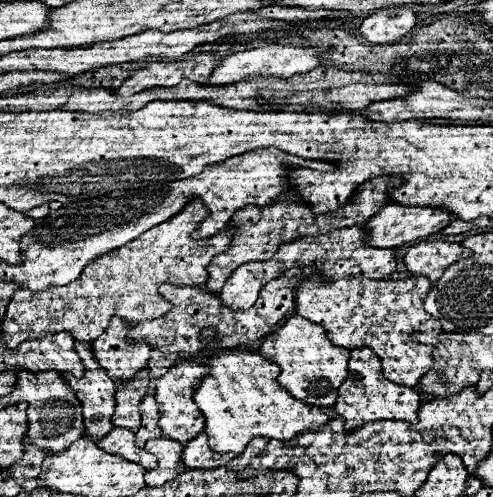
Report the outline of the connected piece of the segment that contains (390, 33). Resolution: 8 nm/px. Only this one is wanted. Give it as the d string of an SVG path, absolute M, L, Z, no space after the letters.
M384 8L360 24L360 36L370 44L394 44L416 26L416 14L406 8Z

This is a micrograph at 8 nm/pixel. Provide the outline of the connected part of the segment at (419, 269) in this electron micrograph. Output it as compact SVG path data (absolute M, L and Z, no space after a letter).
M422 240L408 248L404 254L404 264L410 274L426 276L436 282L444 270L460 258L468 258L472 252L456 242L446 240Z

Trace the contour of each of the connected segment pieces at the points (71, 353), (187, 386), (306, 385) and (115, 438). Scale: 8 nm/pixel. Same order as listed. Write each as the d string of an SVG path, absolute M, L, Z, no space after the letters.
M68 332L58 336L44 336L40 340L26 340L14 350L18 366L24 370L56 370L60 374L70 372L76 378L84 376L84 366L74 350L74 340Z
M178 362L176 366L168 368L168 372L156 380L156 402L160 408L160 428L164 436L178 440L182 444L190 442L196 434L204 430L204 416L200 416L200 410L196 408L192 396L198 388L198 382L210 374L208 366L194 364L194 362Z
M294 314L280 328L264 338L258 352L282 368L278 376L280 386L284 386L294 398L318 408L334 406L336 392L348 376L350 352L346 348L336 348L328 340L326 330L320 328L320 324L312 324L310 320Z
M114 428L108 436L104 436L98 446L110 454L116 454L116 456L122 456L124 460L130 460L130 462L138 462L142 464L146 470L152 470L156 468L156 456L138 448L134 444L134 432L128 430L128 428Z

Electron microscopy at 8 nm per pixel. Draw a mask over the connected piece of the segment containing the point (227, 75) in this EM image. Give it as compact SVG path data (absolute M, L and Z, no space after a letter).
M268 44L264 48L254 48L246 52L236 52L228 54L222 58L220 66L214 68L208 84L214 86L224 86L224 84L234 84L242 80L250 80L256 76L276 76L276 78L290 78L294 74L308 72L312 68L320 66L320 58L316 54L316 48L296 48L296 46L282 46L282 44Z

